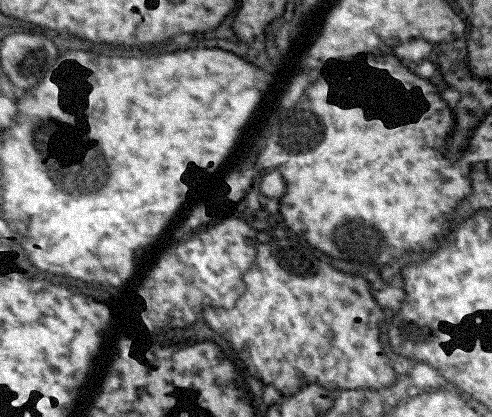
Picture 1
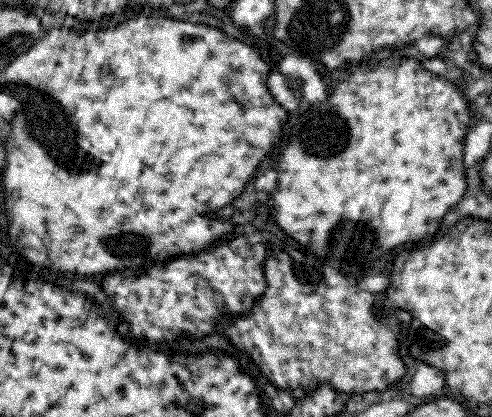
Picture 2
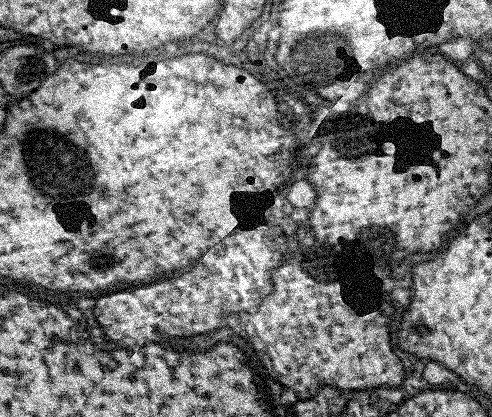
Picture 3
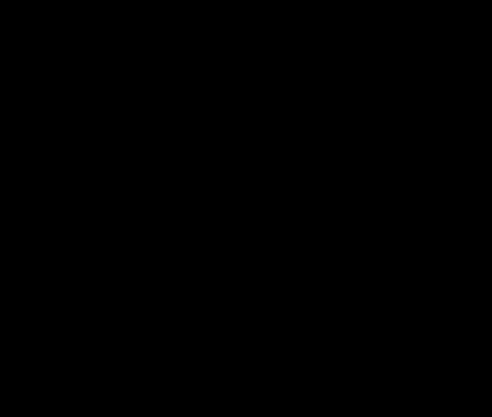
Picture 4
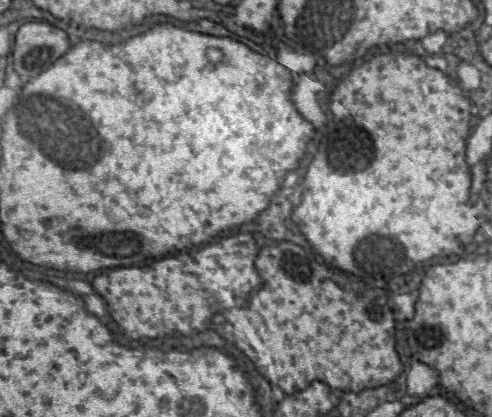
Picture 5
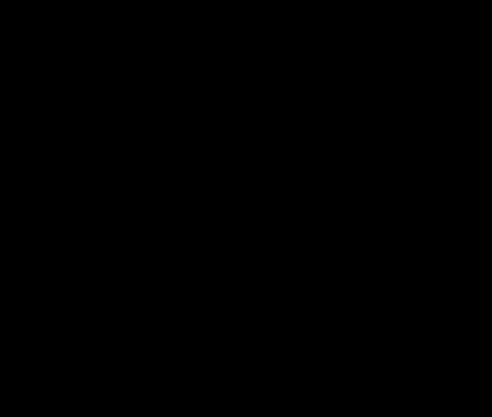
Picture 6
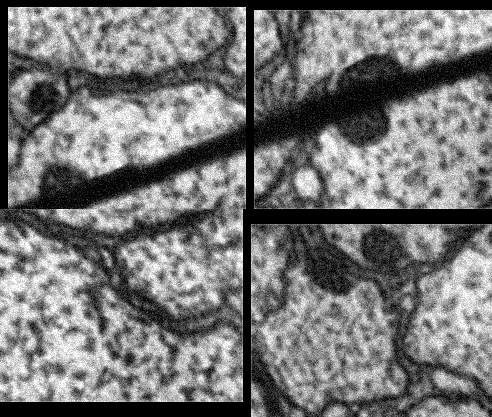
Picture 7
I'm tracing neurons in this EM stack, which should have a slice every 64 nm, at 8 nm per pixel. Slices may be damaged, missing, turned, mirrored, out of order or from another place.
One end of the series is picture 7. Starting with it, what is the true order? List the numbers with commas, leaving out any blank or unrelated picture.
7, 3, 1, 2, 5

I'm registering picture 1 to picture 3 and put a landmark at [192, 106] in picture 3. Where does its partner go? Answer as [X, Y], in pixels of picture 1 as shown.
[207, 105]

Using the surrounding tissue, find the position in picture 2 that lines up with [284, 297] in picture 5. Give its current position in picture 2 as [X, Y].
[289, 296]

